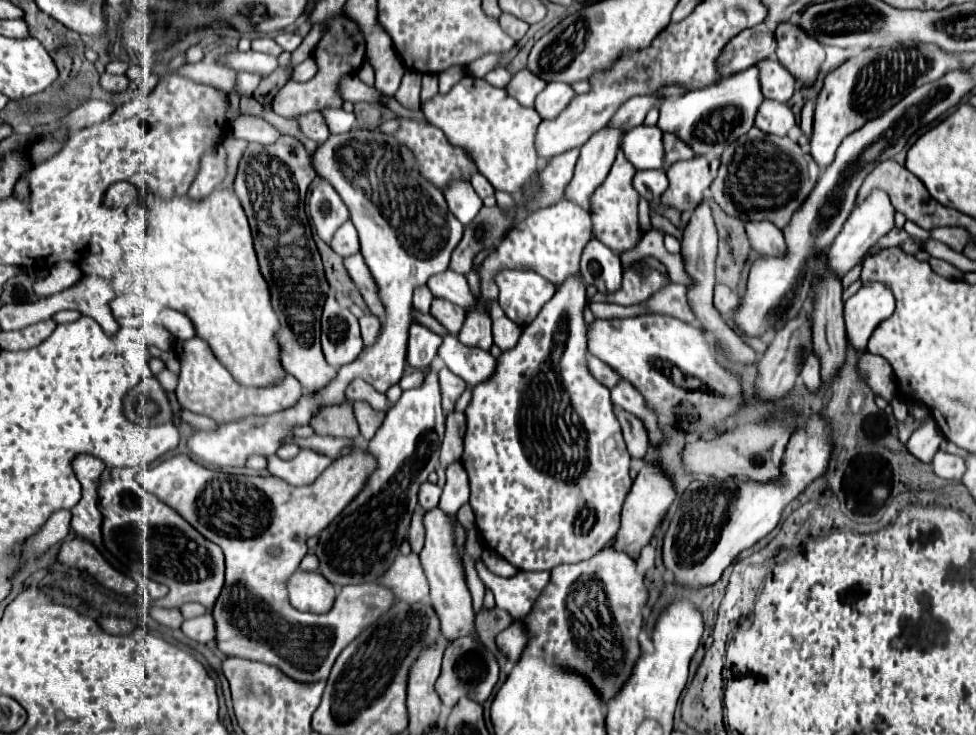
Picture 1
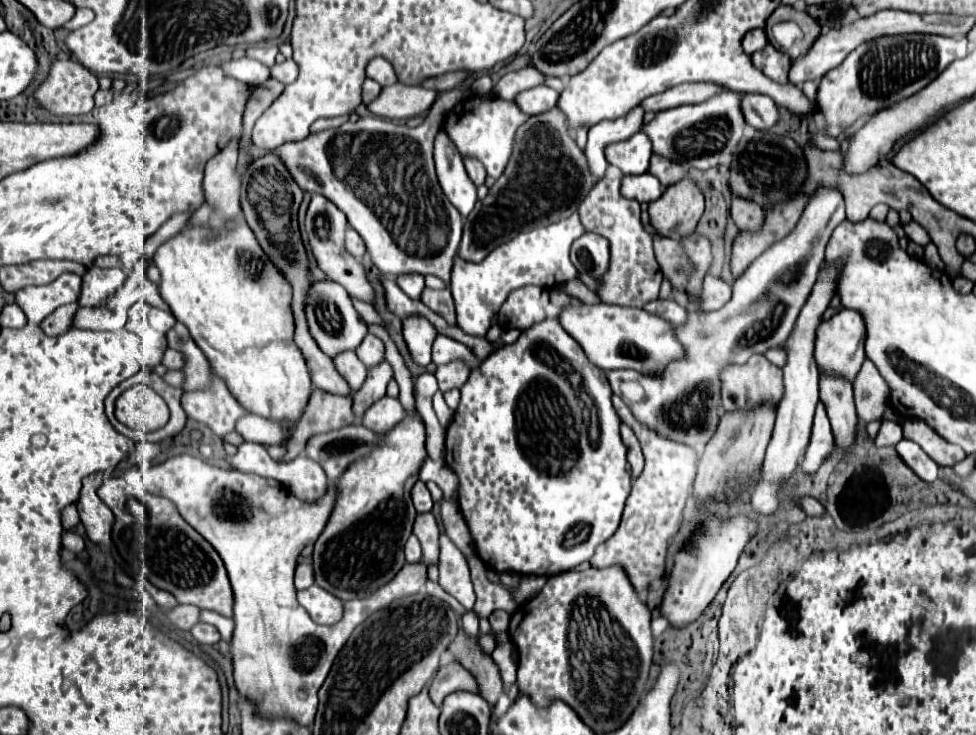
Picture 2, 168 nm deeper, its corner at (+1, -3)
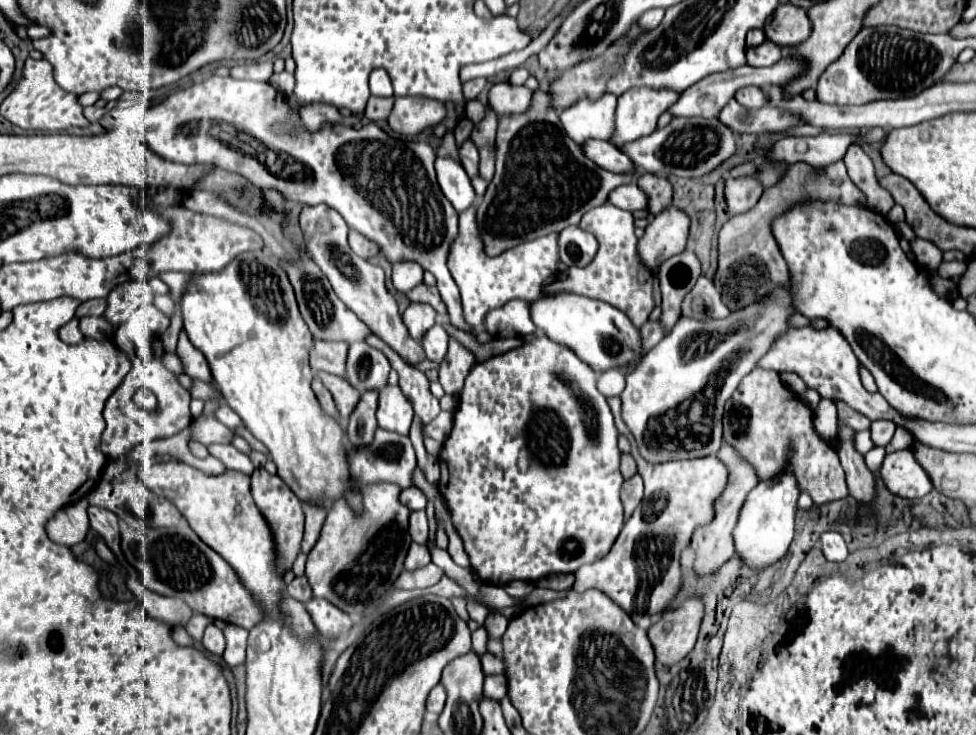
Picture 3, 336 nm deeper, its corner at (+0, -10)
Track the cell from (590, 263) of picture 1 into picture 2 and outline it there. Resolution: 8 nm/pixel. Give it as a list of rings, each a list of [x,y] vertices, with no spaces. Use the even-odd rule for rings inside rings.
[[[586,232],[572,244],[570,258],[578,272],[586,272],[592,278],[602,278],[610,266],[610,248],[604,236]]]

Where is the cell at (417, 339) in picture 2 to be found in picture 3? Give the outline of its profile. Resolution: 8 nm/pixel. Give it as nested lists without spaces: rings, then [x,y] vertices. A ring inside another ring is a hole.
[[[411,303],[407,307],[407,311],[403,313],[403,323],[407,325],[411,337],[421,341],[423,333],[435,325],[435,317],[437,317],[437,313],[435,313],[435,309],[431,309],[431,305]]]

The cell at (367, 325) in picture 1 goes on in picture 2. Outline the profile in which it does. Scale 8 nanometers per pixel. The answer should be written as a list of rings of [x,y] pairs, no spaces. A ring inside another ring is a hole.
[[[368,332],[366,338],[362,340],[362,344],[358,346],[356,354],[366,366],[374,366],[374,364],[382,362],[382,358],[384,358],[384,342],[378,336]]]

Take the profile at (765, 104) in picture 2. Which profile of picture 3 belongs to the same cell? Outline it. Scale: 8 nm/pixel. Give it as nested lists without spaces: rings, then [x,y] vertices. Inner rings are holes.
[[[743,87],[743,89],[739,89],[739,93],[735,93],[735,99],[743,107],[749,107],[749,109],[757,109],[767,103],[767,97],[759,87]]]

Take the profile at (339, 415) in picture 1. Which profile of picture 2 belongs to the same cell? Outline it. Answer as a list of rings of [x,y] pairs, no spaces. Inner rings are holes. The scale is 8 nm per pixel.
[[[312,390],[304,414],[298,420],[292,438],[286,442],[288,448],[286,460],[296,458],[298,452],[304,450],[304,444],[310,436],[340,430],[354,422],[356,418],[354,418],[350,396],[336,396],[324,390]]]

